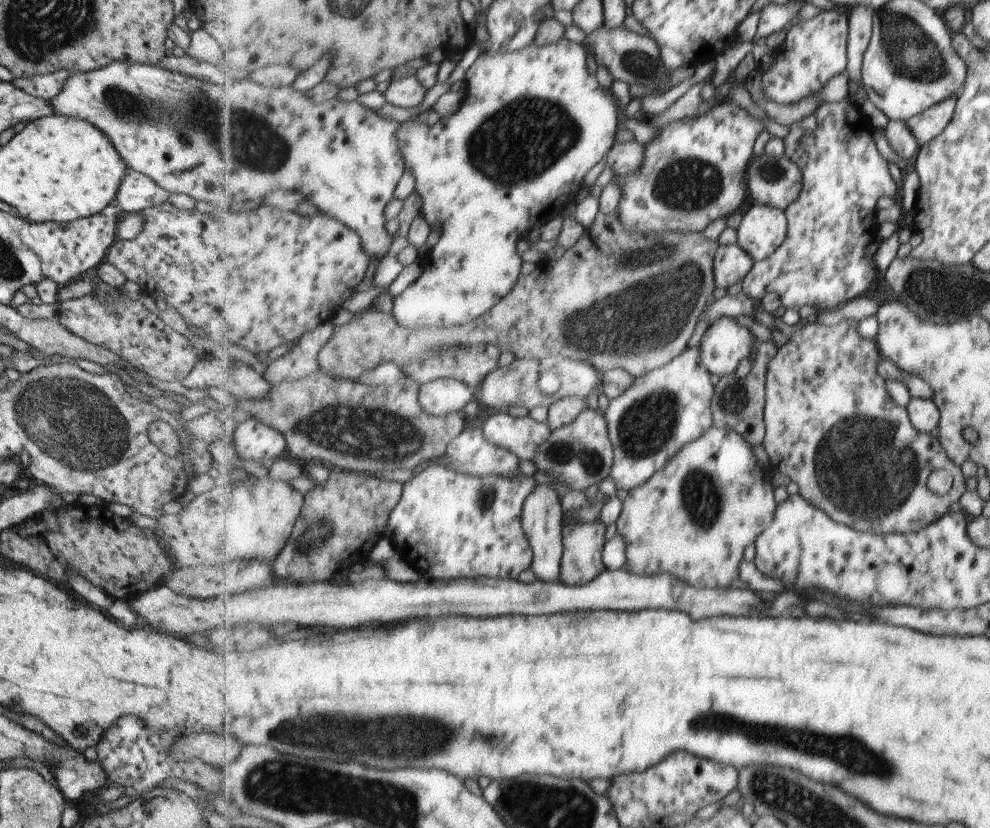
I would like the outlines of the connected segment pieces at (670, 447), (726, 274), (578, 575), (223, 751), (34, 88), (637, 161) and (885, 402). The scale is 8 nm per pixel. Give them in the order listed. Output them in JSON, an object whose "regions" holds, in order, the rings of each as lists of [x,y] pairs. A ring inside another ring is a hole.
{"regions":[[[[702,342],[700,345],[686,349],[680,356],[665,366],[650,370],[648,374],[638,377],[632,388],[628,392],[622,394],[610,402],[609,407],[604,411],[609,420],[609,431],[612,442],[615,446],[615,463],[611,474],[610,484],[616,488],[624,488],[624,490],[633,491],[635,488],[646,484],[657,472],[660,472],[684,447],[690,443],[701,439],[716,423],[715,404],[717,394],[717,385],[712,382],[712,373],[703,364]]],[[[740,243],[722,245],[716,253],[715,272],[717,287],[726,290],[734,284],[745,280],[747,274],[754,268],[753,256],[744,250]]],[[[601,516],[594,523],[568,521],[564,524],[562,583],[585,585],[597,579],[607,569],[603,556],[609,541],[606,534],[610,529]]],[[[194,734],[190,736],[180,735],[175,738],[173,747],[169,748],[169,755],[175,761],[190,762],[194,758],[202,759],[207,765],[218,766],[222,763],[232,764],[240,755],[244,748],[241,741],[224,740],[218,736],[206,736]]],[[[62,70],[52,74],[34,75],[33,77],[17,77],[12,84],[35,97],[53,99],[64,88],[66,81],[72,76],[70,71]]],[[[637,139],[622,143],[617,141],[607,156],[608,166],[616,175],[629,175],[641,171],[645,167],[647,148]]],[[[845,320],[840,324],[828,326],[827,324],[808,323],[801,328],[793,330],[790,340],[780,348],[779,353],[769,364],[769,388],[768,404],[765,410],[765,421],[767,424],[767,437],[765,438],[765,450],[770,456],[770,462],[778,467],[778,470],[789,475],[792,481],[799,485],[799,492],[819,509],[826,511],[835,521],[850,525],[858,530],[874,530],[880,534],[912,533],[926,528],[929,524],[941,519],[948,508],[962,498],[966,492],[966,482],[962,476],[962,470],[957,464],[946,458],[944,450],[940,448],[938,440],[933,433],[921,433],[913,427],[911,418],[908,418],[908,408],[898,406],[888,390],[886,390],[886,379],[880,374],[883,363],[883,353],[879,348],[878,340],[866,338],[861,332],[861,321]],[[937,468],[944,468],[953,476],[952,487],[943,496],[938,496],[928,490],[926,481],[929,474]]]]}

